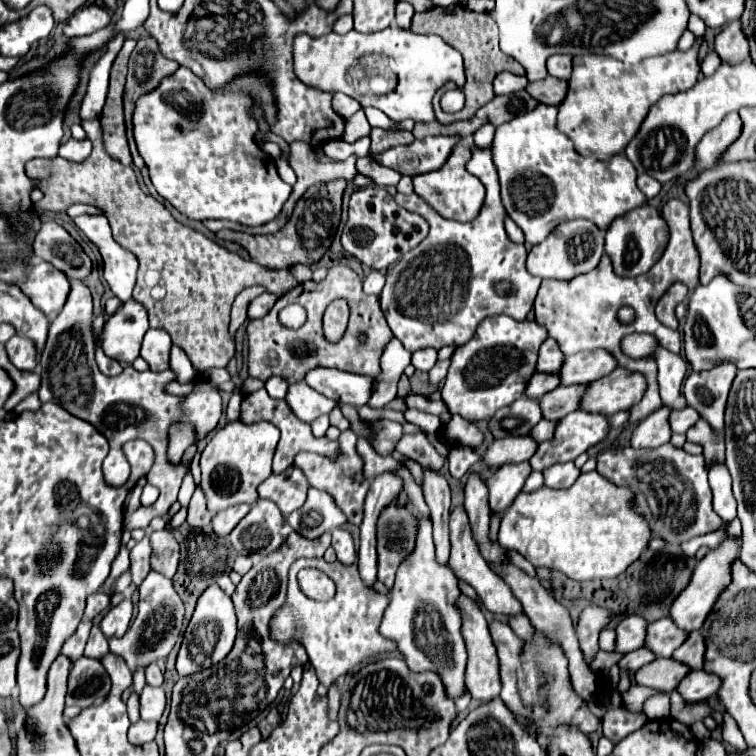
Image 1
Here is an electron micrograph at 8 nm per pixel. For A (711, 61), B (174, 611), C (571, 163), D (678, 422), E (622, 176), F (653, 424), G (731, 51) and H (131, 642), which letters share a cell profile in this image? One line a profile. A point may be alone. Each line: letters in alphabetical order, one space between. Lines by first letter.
A
B H
C E
D
F
G

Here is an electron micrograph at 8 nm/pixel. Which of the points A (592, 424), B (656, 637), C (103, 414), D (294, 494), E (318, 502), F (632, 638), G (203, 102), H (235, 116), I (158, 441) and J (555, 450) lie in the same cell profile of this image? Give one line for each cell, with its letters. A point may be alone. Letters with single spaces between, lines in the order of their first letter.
A J
B
C I
D
E
F
G H

